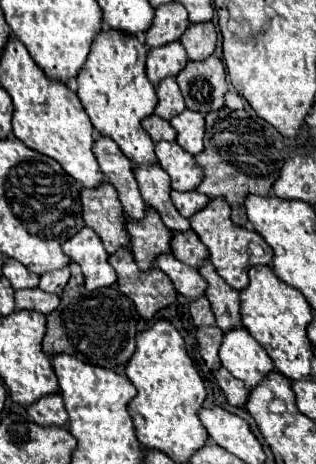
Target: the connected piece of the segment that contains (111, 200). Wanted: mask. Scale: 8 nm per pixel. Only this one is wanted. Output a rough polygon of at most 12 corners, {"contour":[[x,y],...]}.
{"contour":[[112,184],[82,188],[84,224],[108,254],[128,246],[122,204]]}

